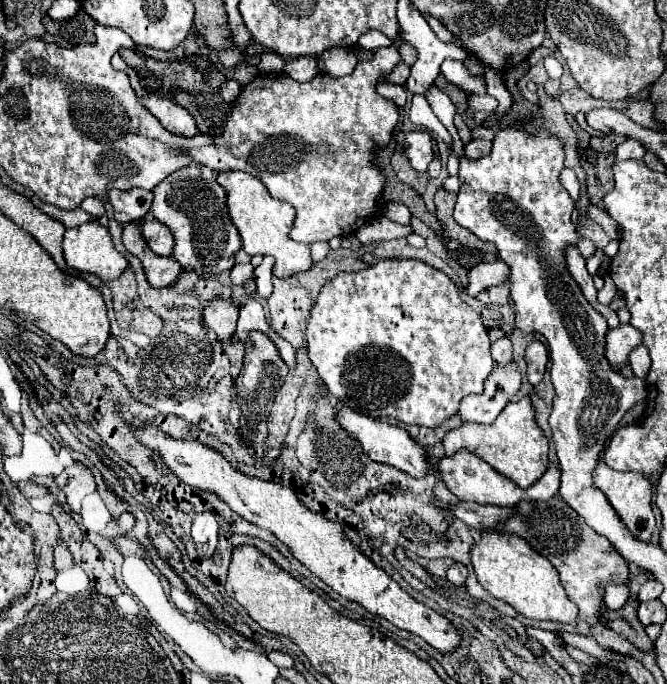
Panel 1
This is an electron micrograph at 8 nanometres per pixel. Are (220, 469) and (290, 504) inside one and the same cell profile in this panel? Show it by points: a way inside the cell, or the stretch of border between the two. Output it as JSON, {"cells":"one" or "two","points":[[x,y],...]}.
{"cells":"one","points":[[223,475]]}

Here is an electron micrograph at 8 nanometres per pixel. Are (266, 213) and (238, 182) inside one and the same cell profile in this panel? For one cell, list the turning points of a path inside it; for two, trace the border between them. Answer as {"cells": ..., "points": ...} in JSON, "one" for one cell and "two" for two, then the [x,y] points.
{"cells":"one","points":[[250,197]]}

